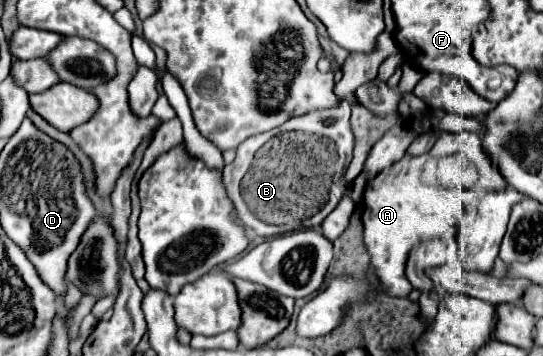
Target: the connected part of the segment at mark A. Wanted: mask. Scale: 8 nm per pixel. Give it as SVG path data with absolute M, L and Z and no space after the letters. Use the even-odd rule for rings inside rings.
M441 131L441 133L439 133L439 139L437 139L437 143L435 143L435 145L433 145L433 149L431 149L431 151L429 151L429 153L425 153L425 155L419 155L419 157L413 157L413 155L409 155L409 153L405 153L405 155L403 155L403 161L399 161L399 163L393 163L393 165L391 165L391 167L387 167L387 169L383 169L383 171L381 171L381 173L377 173L377 175L375 175L375 177L373 177L373 179L371 179L371 181L369 181L369 185L367 185L367 189L365 189L365 195L363 195L363 215L361 215L361 219L363 219L363 241L365 241L365 249L367 249L367 253L369 253L369 257L371 257L371 267L373 267L373 275L375 275L375 277L377 277L377 281L379 281L379 289L381 289L381 293L385 293L385 295L391 295L391 297L407 297L407 295L409 295L409 291L411 291L411 283L409 283L409 281L407 281L407 277L405 277L405 257L409 257L409 249L413 249L413 245L417 245L417 241L423 241L423 239L425 239L425 237L441 237L441 239L445 239L445 241L449 241L449 239L451 239L451 237L453 237L453 235L457 235L457 227L459 227L459 223L461 223L461 221L463 221L463 217L467 217L467 219L469 219L469 217L475 217L475 213L477 213L477 201L479 201L479 199L481 199L481 197L483 197L483 195L485 195L485 193L487 193L487 191L489 191L489 189L505 189L505 187L507 187L507 185L505 185L505 179L503 179L503 177L501 177L501 173L497 173L497 169L493 169L493 165L491 165L491 163L489 163L489 157L485 157L485 151L483 151L483 149L481 149L481 137L479 137L479 135L477 135L477 133L467 133L467 131L461 131L461 133L445 133L445 131ZM447 155L467 155L467 161L469 161L469 163L473 163L473 162L472 162L472 161L470 161L470 159L475 159L475 167L479 167L479 171L478 171L478 169L477 169L477 179L475 179L475 185L473 185L473 187L471 187L471 189L463 189L463 187L459 187L459 189L443 189L443 187L441 187L441 185L437 185L437 169L439 169L439 159L441 159L441 157L447 157ZM425 165L428 165L428 166L429 166L429 167L430 167L430 169L431 169L431 170L434 170L434 172L435 172L435 173L434 173L434 174L435 174L435 178L434 178L434 180L433 180L433 181L432 181L432 182L431 182L431 183L425 183L425 181L423 181L423 173L425 173Z

